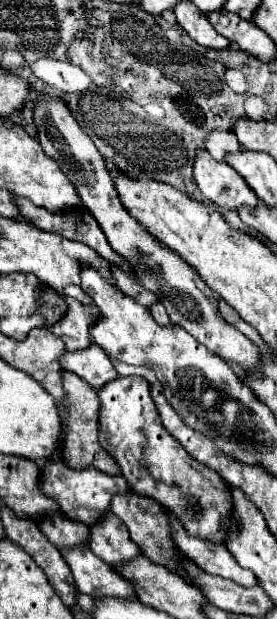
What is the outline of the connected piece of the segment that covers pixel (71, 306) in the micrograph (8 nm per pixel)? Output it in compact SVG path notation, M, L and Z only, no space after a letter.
M63 297L67 303L67 313L61 321L47 325L51 333L63 339L67 351L79 351L89 347L89 327L99 319L99 309L95 305L83 305L71 297Z

